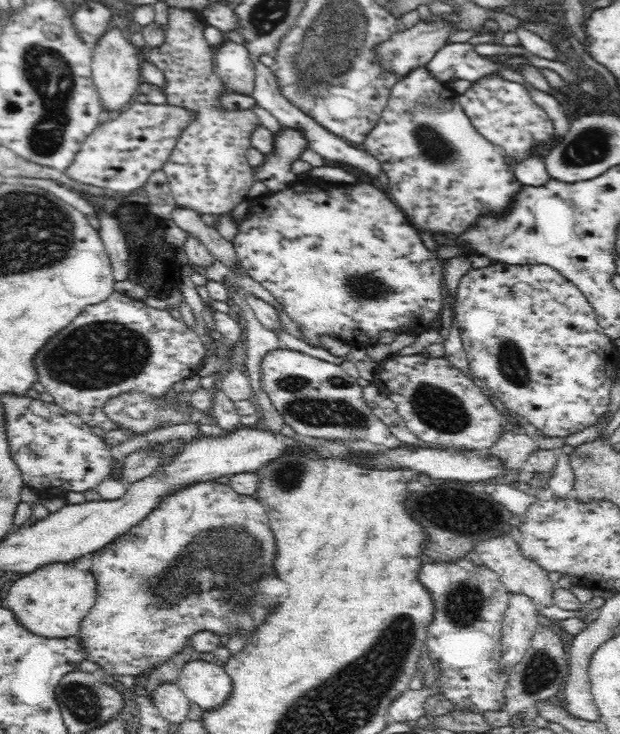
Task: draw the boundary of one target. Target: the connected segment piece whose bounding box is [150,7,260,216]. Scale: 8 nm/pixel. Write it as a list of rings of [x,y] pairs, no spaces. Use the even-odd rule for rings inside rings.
[[[169,7],[168,25],[164,28],[165,40],[158,52],[150,52],[150,60],[164,70],[166,78],[170,80],[166,88],[168,104],[182,106],[194,114],[192,122],[180,132],[180,139],[176,142],[176,148],[169,155],[168,162],[162,166],[164,173],[168,175],[168,182],[174,201],[180,209],[190,209],[198,215],[222,215],[230,213],[244,200],[250,189],[254,186],[255,176],[252,166],[246,158],[246,151],[251,147],[251,132],[260,120],[248,110],[227,110],[219,102],[222,81],[217,74],[212,74],[213,52],[210,44],[204,37],[204,30],[209,24],[203,18],[201,12],[194,9]]]

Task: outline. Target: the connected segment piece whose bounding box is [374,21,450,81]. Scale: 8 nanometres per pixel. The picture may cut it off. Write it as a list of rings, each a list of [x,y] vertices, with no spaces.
[[[420,24],[412,30],[399,30],[396,34],[392,34],[383,43],[375,46],[374,53],[378,55],[379,62],[399,81],[404,78],[409,71],[416,70],[417,67],[426,67],[432,57],[446,44],[446,34],[450,34],[450,28],[446,24],[438,24],[438,26],[428,26],[428,24]]]

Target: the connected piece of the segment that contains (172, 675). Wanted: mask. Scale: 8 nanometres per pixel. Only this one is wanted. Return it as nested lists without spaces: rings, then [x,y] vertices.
[[[187,642],[178,654],[175,654],[168,661],[152,670],[152,674],[150,674],[148,680],[146,680],[146,689],[148,689],[148,692],[153,695],[154,689],[158,688],[160,684],[164,684],[164,682],[177,683],[182,668],[186,663],[193,660],[200,660],[202,653],[203,652],[194,649],[194,647],[190,645],[190,642]]]

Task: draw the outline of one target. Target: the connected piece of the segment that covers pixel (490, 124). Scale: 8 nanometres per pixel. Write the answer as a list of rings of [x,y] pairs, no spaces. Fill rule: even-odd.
[[[476,80],[478,84],[470,88],[466,94],[458,96],[458,102],[470,117],[475,129],[492,144],[504,148],[506,157],[514,157],[514,161],[522,162],[531,156],[534,143],[548,143],[556,139],[556,127],[550,115],[542,106],[532,100],[527,88],[518,82],[508,80]]]

